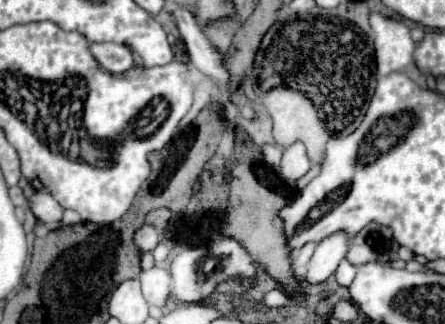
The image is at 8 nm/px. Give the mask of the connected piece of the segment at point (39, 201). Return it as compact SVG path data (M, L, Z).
M35 192L29 198L29 208L39 222L59 222L63 216L61 206L49 194L43 192Z

